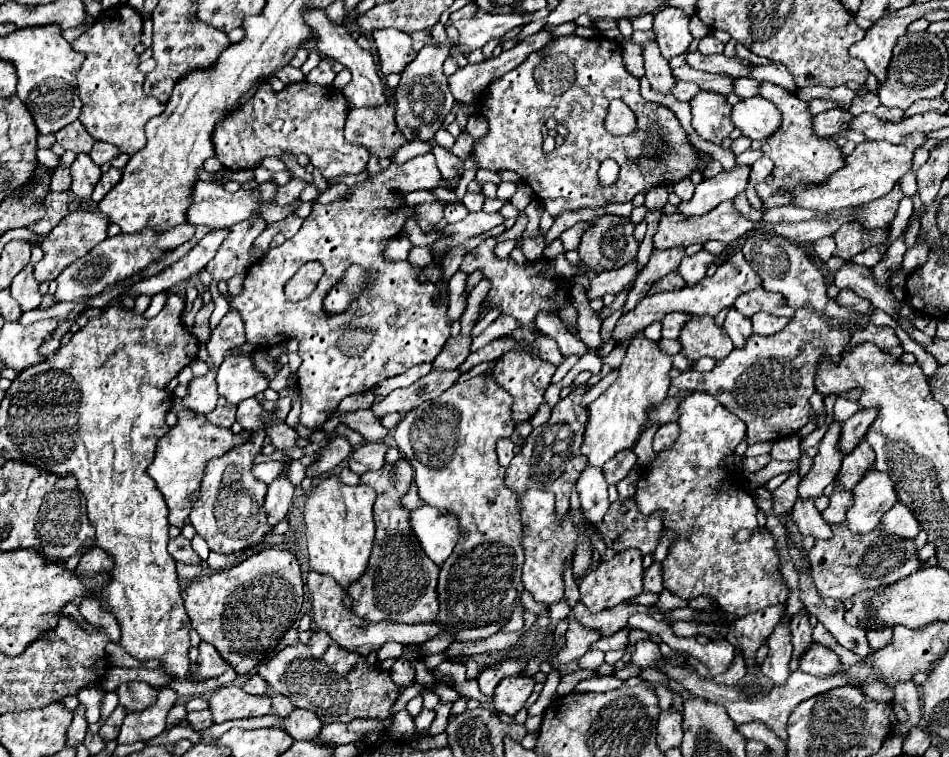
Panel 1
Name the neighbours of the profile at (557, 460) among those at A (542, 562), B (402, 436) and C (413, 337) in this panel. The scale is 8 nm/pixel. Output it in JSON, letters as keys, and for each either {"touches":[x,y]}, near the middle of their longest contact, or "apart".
{"A":{"touches":[554,500]},"B":{"touches":[507,484]},"C":"apart"}

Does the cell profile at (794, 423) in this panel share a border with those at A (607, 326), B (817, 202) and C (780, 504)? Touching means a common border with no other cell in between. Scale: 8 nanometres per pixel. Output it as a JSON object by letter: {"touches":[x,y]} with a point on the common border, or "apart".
{"A":"apart","B":"apart","C":"apart"}

